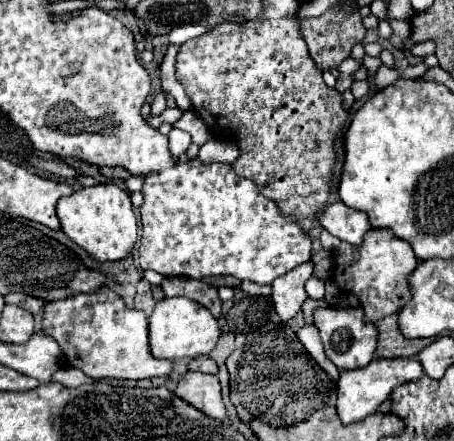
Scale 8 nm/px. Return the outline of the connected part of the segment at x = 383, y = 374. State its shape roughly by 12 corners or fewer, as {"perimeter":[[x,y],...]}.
{"perimeter":[[381,358],[337,382],[343,424],[361,422],[393,388],[423,376],[419,360]]}

